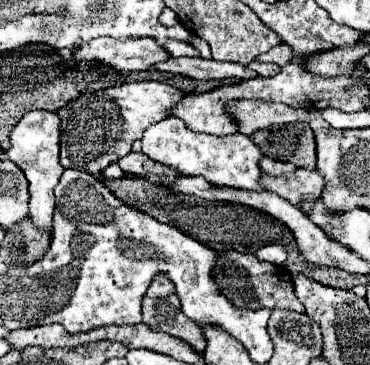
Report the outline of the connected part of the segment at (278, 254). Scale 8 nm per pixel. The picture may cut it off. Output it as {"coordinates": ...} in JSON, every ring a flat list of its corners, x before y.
{"coordinates":[[266,245,262,249,258,249,254,253,260,261,266,261,266,263,276,263,276,265,282,265,286,261,286,249,282,249,282,245]]}

